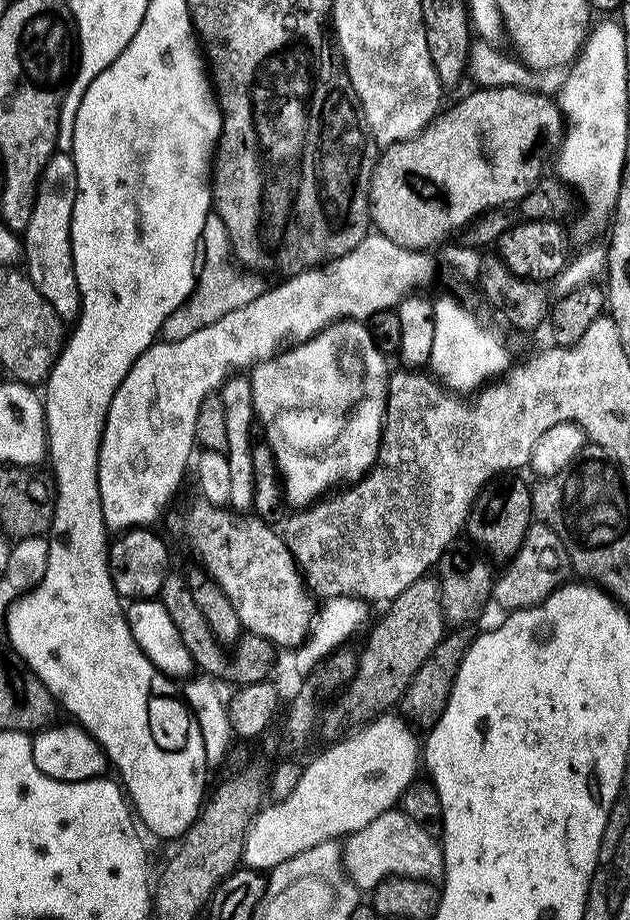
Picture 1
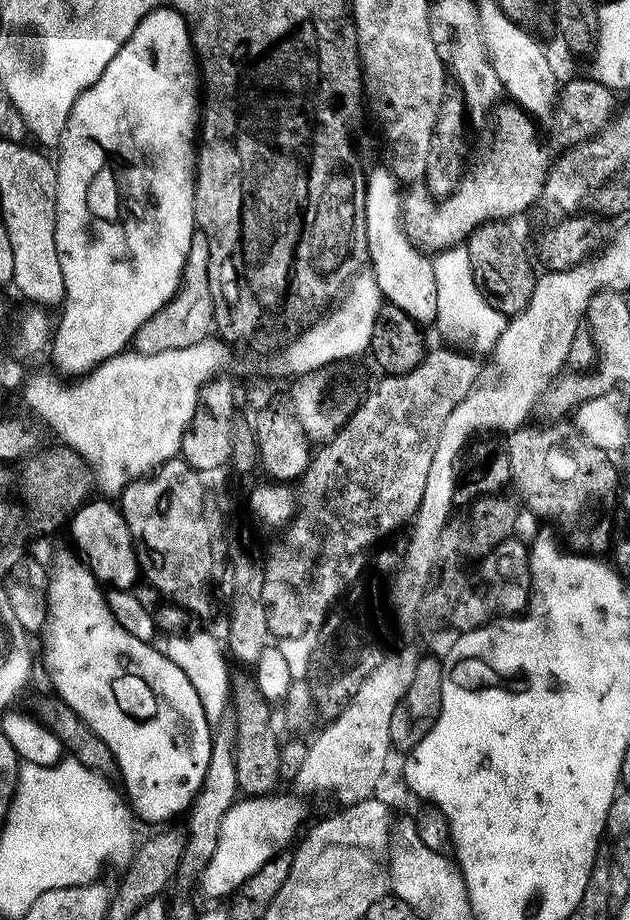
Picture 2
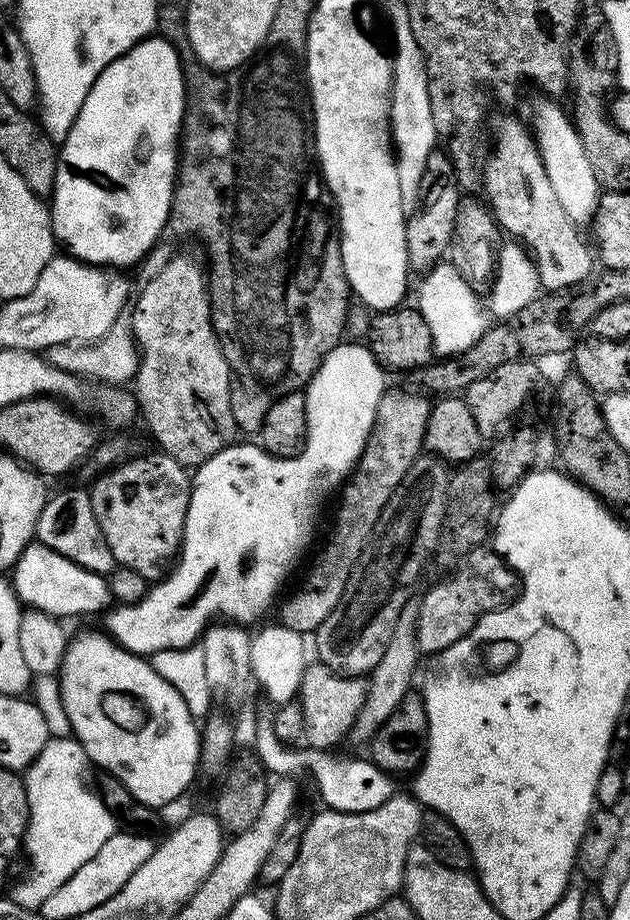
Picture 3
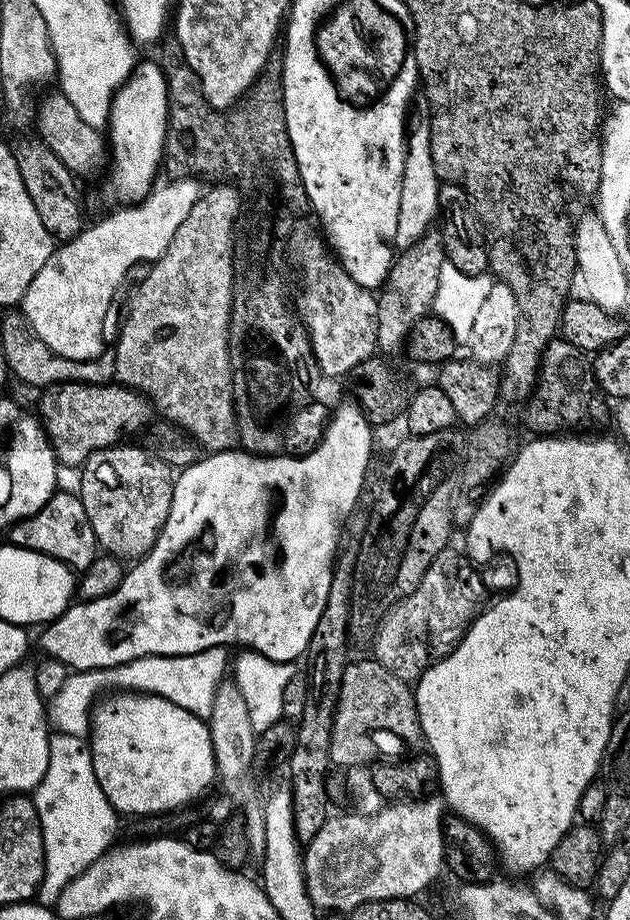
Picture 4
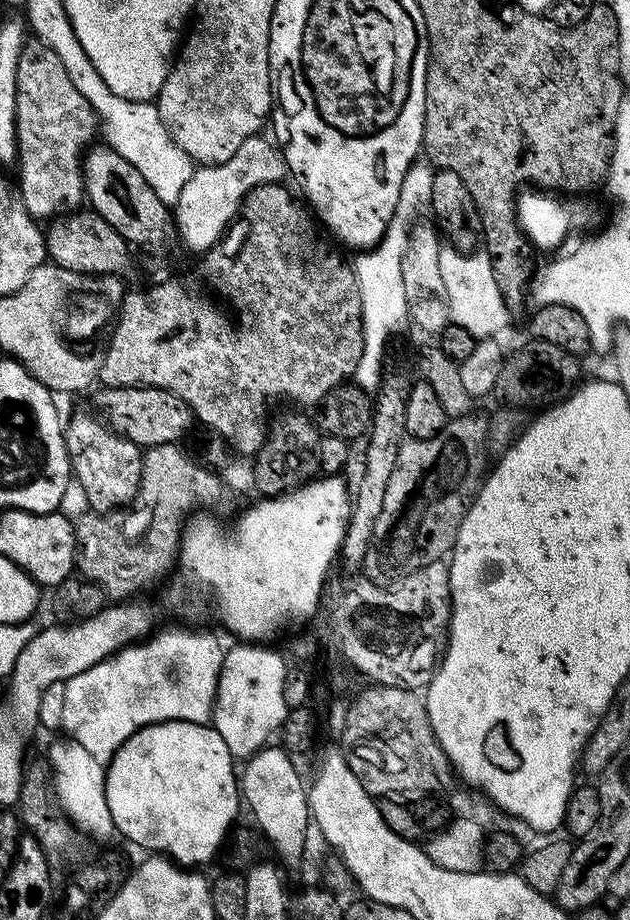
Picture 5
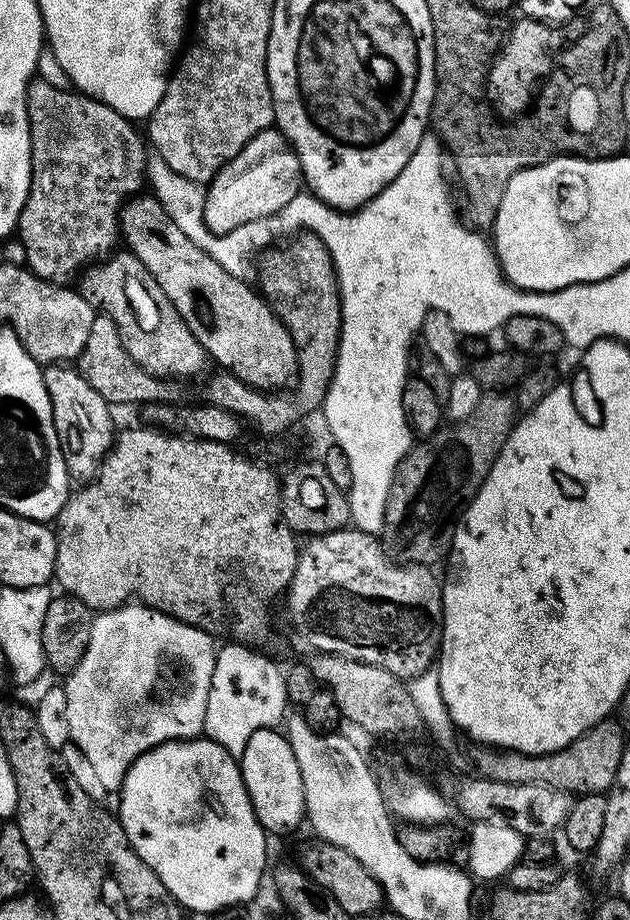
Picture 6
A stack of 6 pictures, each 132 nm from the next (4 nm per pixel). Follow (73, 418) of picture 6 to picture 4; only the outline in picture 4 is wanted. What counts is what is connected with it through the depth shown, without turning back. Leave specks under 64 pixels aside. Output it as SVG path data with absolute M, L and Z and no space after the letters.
M124 442L114 448L103 448L84 461L79 469L80 489L78 495L86 510L86 518L96 535L96 543L107 555L124 562L135 562L152 549L162 526L168 517L172 501L173 469L156 460L141 446L131 448Z

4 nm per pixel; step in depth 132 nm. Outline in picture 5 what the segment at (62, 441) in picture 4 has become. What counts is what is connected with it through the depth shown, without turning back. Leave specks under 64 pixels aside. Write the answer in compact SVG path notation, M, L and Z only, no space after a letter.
M109 388L99 389L101 392L96 396L95 411L99 413L105 424L119 436L125 436L130 442L139 444L141 449L147 450L163 444L181 443L180 439L191 430L194 425L194 417L190 406L178 398L170 390L161 388Z

